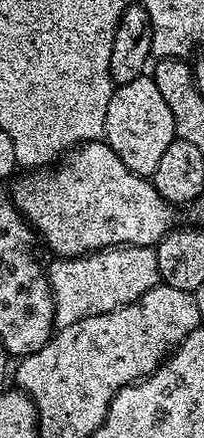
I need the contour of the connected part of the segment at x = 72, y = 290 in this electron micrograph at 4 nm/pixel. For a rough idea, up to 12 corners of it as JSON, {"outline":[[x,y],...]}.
{"outline":[[119,245],[48,266],[58,326],[130,305],[156,252]]}

